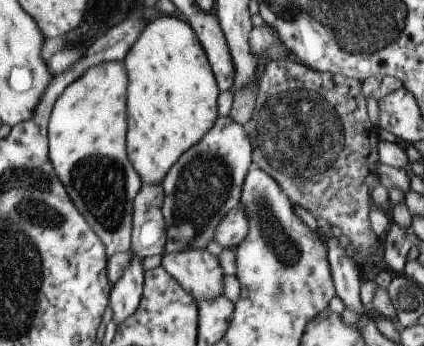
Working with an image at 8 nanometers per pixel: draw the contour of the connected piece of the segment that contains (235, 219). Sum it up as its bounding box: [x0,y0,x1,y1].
[214,207,248,248]

